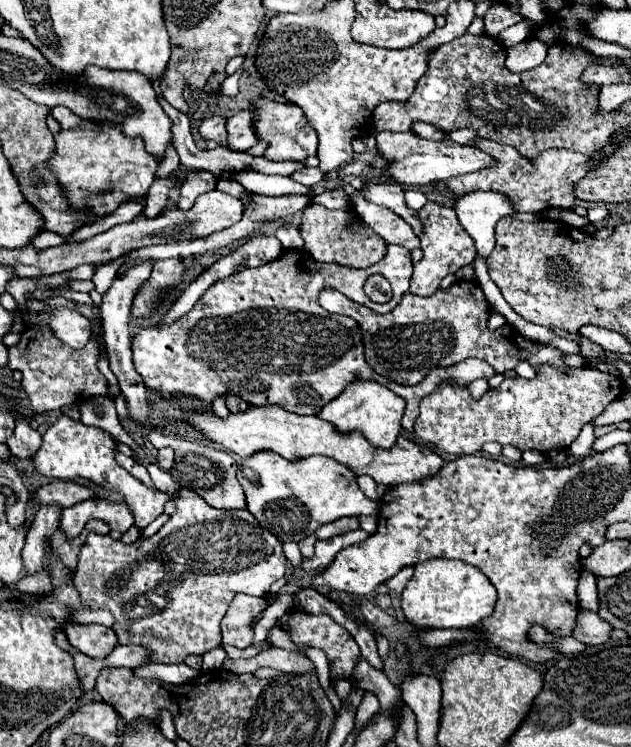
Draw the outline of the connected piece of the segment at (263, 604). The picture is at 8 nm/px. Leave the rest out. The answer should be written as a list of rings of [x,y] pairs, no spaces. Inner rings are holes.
[[[236,595],[236,599],[230,603],[220,629],[222,629],[222,645],[234,645],[238,649],[246,649],[252,645],[254,631],[252,621],[266,611],[268,601],[264,597],[252,597],[252,595]]]

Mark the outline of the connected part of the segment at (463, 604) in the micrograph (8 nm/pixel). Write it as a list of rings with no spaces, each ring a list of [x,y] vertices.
[[[430,559],[414,567],[414,575],[402,593],[404,621],[412,627],[466,629],[488,617],[496,603],[496,589],[476,567],[454,559]]]

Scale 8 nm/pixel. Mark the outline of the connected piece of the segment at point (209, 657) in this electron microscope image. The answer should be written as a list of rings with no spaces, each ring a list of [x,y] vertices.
[[[216,647],[216,649],[208,651],[208,653],[204,653],[202,659],[204,659],[202,671],[212,671],[212,669],[220,669],[222,663],[228,659],[228,655],[226,655],[226,651],[222,647]]]

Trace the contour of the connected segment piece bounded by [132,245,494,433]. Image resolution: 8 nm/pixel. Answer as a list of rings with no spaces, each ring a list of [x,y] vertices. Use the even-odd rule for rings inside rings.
[[[388,245],[384,259],[368,269],[318,263],[298,251],[286,251],[268,265],[244,269],[214,283],[194,309],[174,325],[140,331],[132,341],[134,367],[146,389],[160,393],[164,399],[172,399],[174,393],[184,393],[202,403],[212,403],[216,397],[234,393],[252,407],[280,405],[296,415],[318,415],[350,381],[372,379],[406,401],[402,427],[406,433],[412,433],[420,399],[434,391],[442,379],[468,385],[478,377],[490,379],[494,369],[480,359],[464,359],[446,369],[432,369],[418,385],[394,383],[368,367],[358,323],[352,317],[328,313],[318,305],[320,291],[332,287],[354,303],[378,313],[390,313],[408,291],[410,277],[412,257],[410,251],[400,245]],[[372,273],[380,273],[390,281],[394,289],[390,303],[380,305],[366,297],[363,287]]]

